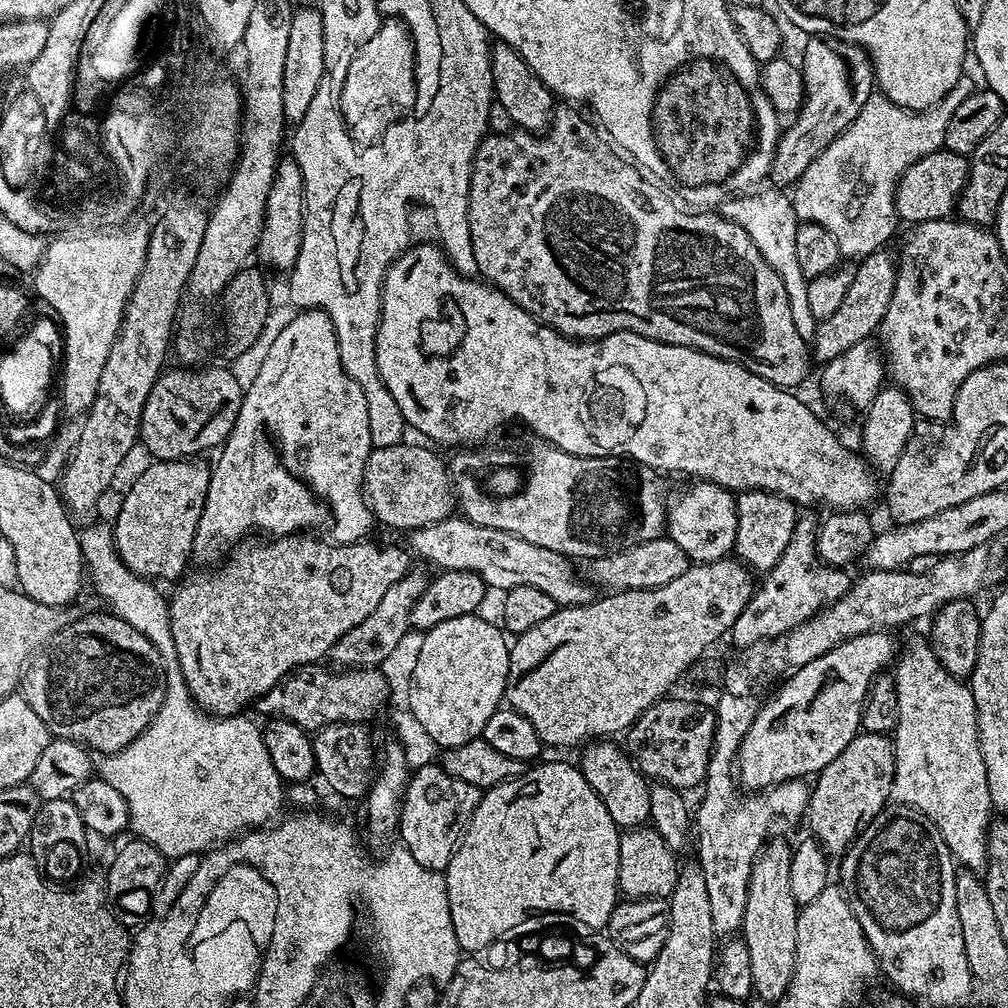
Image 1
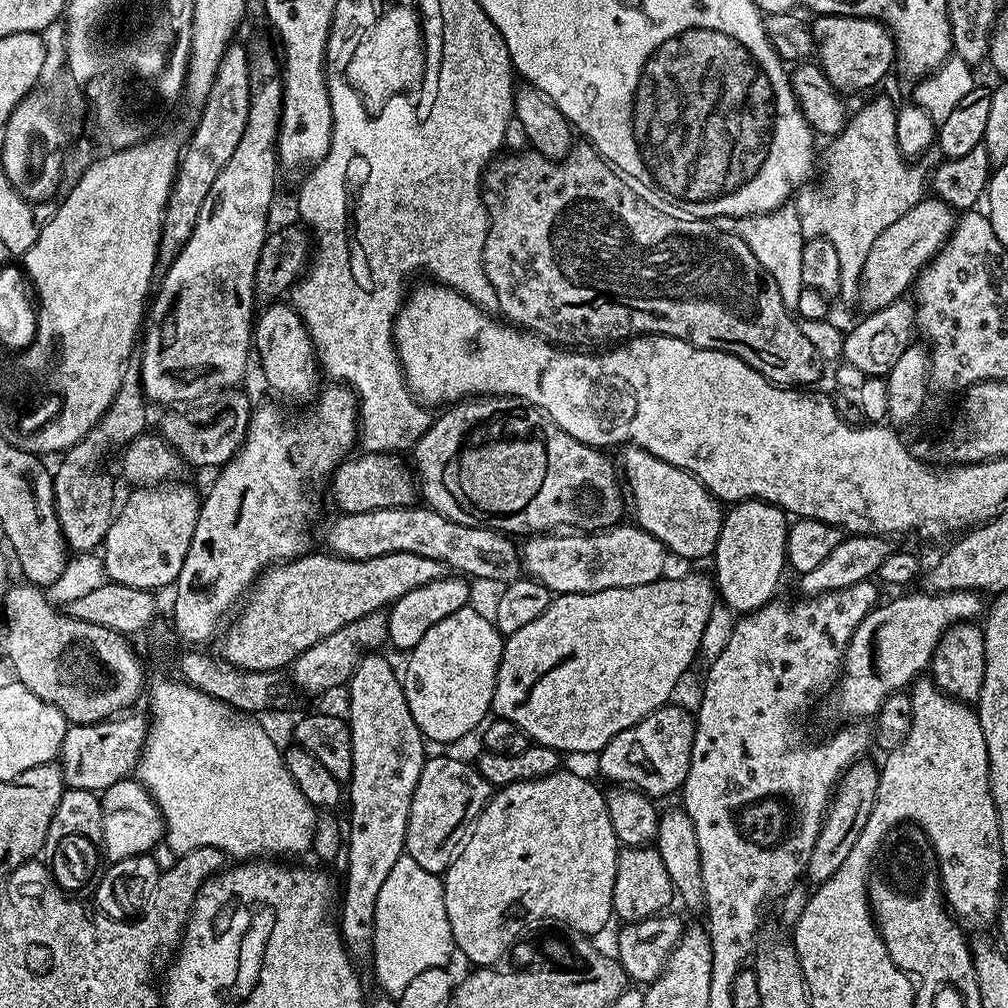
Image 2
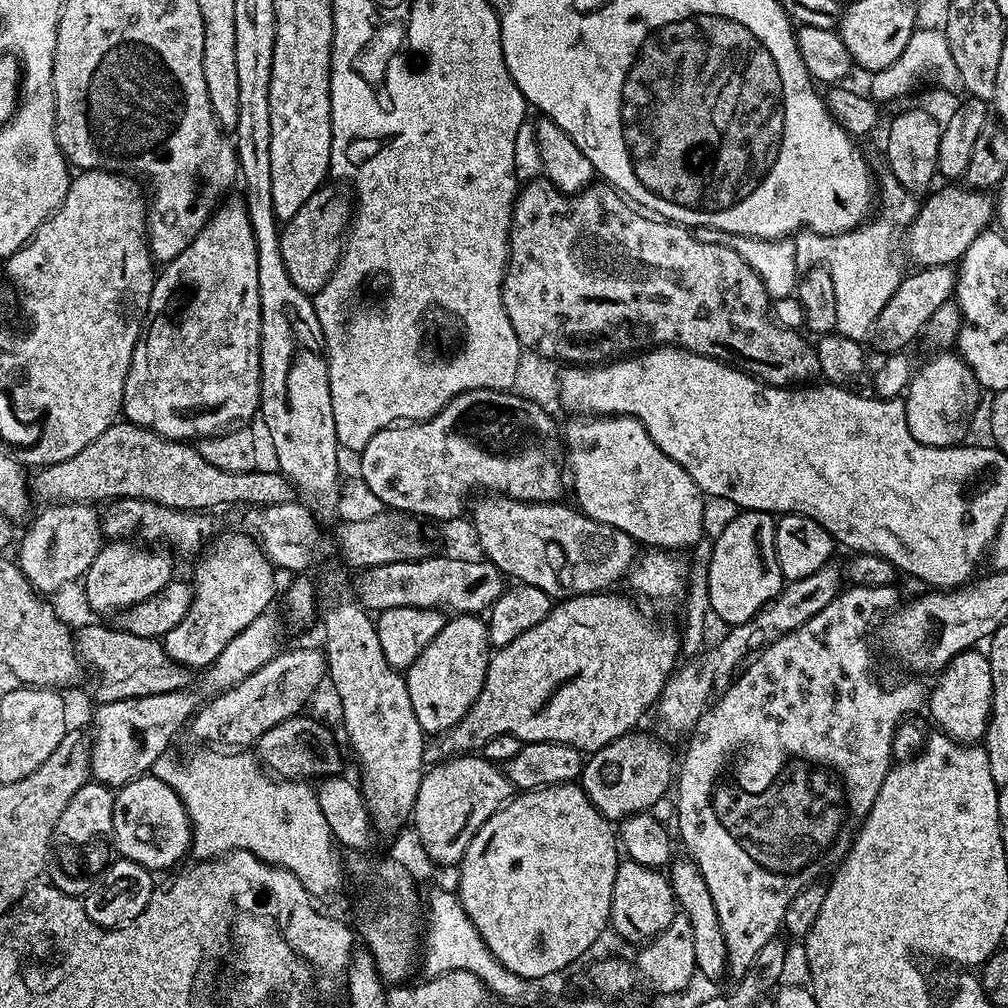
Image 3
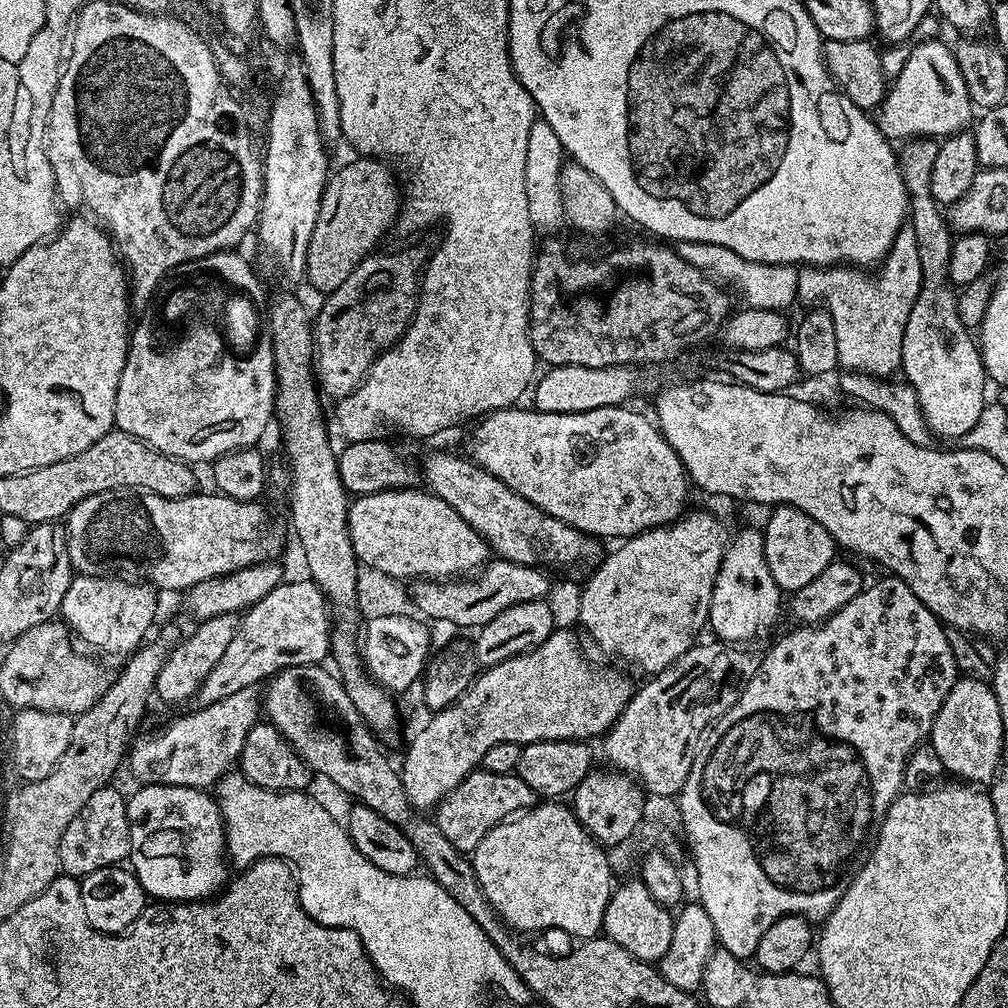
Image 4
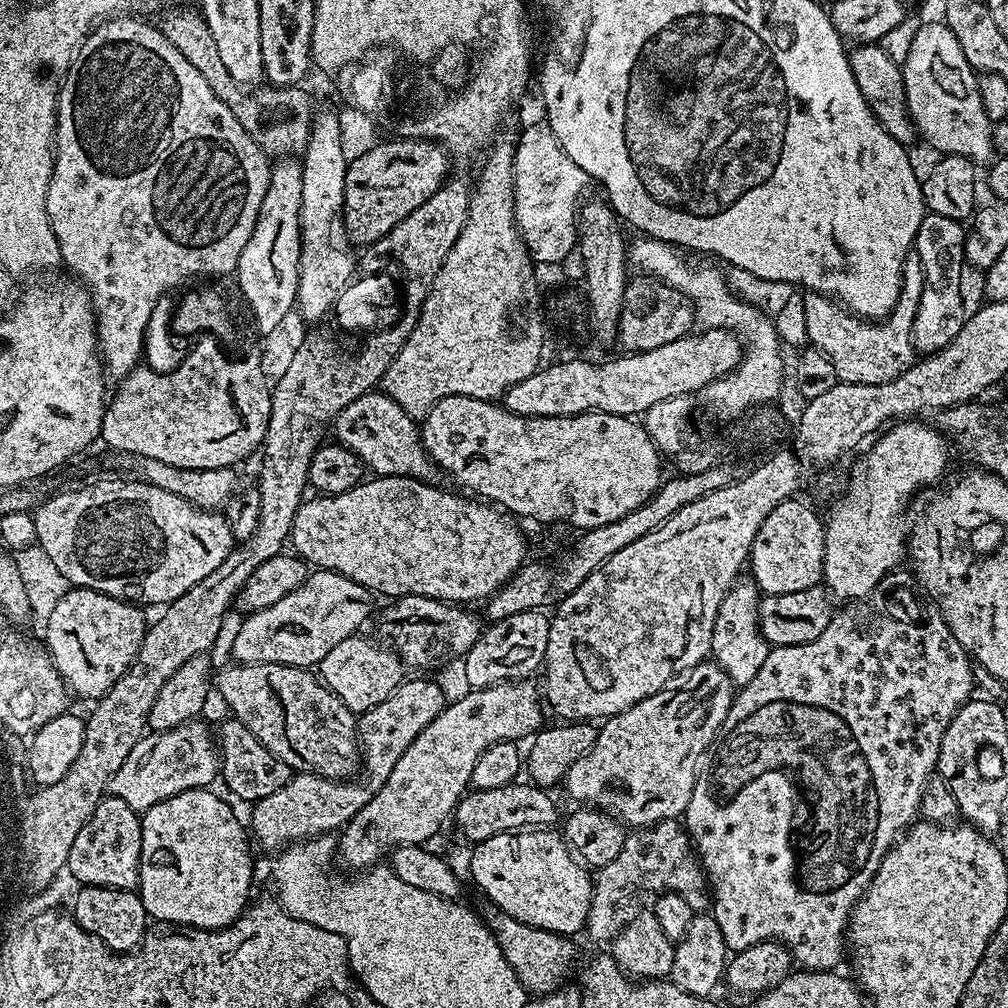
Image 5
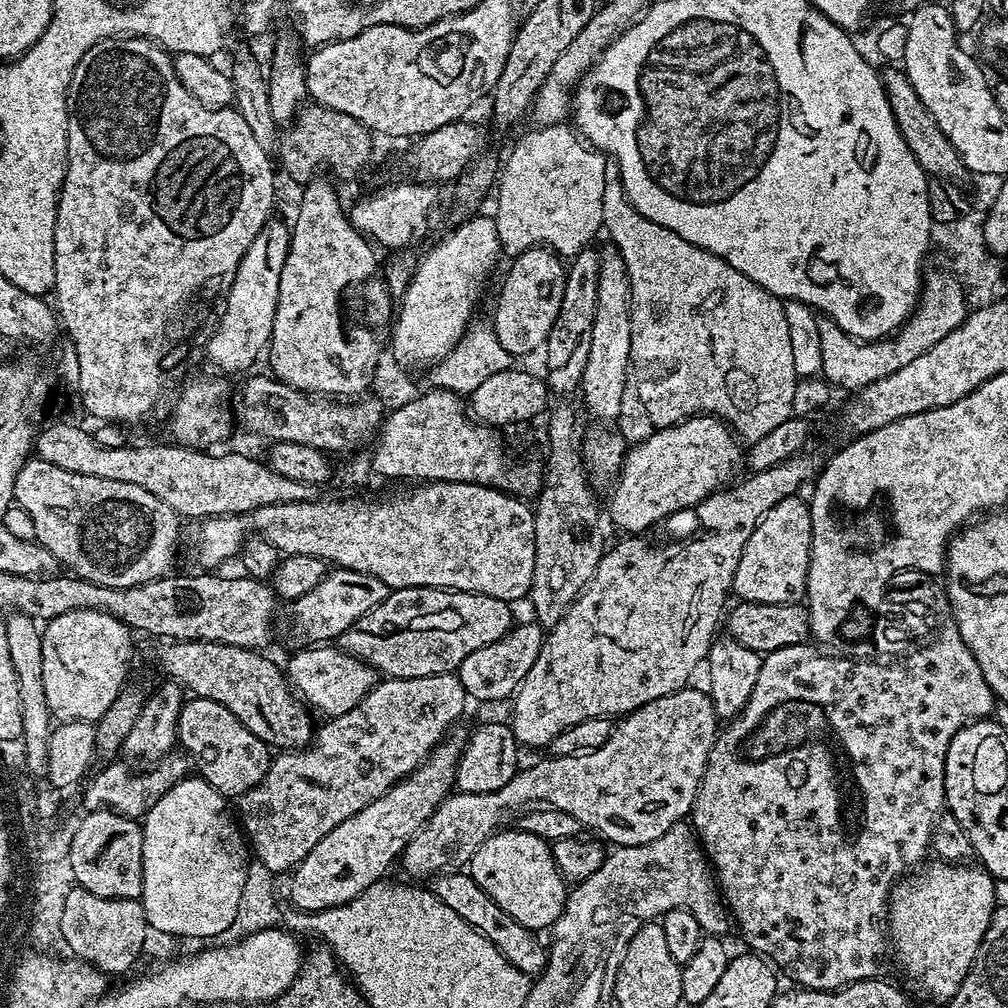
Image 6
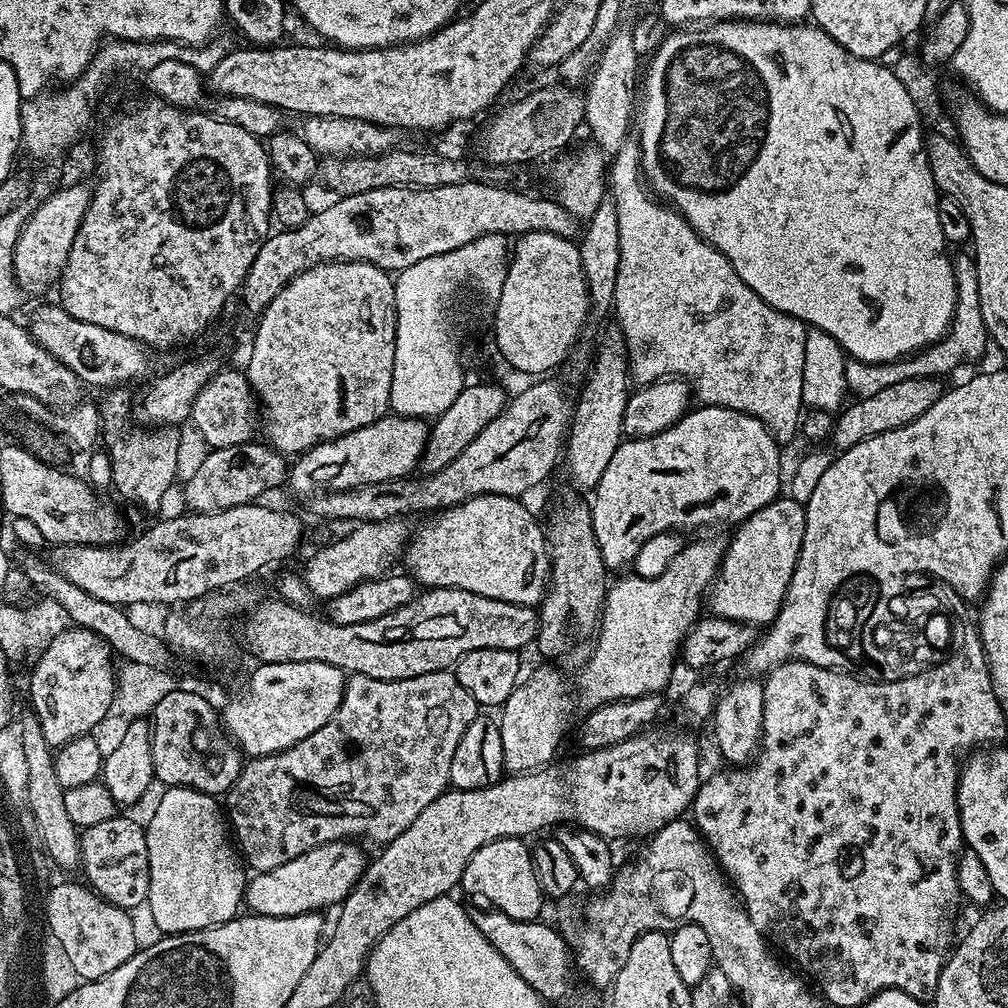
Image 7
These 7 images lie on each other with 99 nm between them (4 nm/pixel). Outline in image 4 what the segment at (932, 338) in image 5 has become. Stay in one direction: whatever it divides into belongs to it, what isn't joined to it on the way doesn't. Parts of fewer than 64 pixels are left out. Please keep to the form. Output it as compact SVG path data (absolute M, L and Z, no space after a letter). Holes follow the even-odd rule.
M931 137L914 138L907 141L901 147L903 149L899 149L897 155L903 184L908 194L908 218L914 226L914 236L918 241L918 258L921 259L923 272L923 286L920 288L914 306L911 307L910 317L907 318L906 329L903 331L900 368L906 374L905 381L918 394L923 417L926 418L927 426L933 435L939 439L942 437L960 440L974 428L987 405L988 379L984 363L981 361L979 345L971 331L958 318L956 292L948 278L948 264L954 236L941 205L935 200L930 190L932 168L936 161L938 145L939 143Z

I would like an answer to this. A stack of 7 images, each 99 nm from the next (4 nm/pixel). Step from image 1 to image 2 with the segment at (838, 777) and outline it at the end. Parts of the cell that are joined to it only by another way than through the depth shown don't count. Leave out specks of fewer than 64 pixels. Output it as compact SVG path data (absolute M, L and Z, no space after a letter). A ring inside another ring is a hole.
M861 758L846 769L844 776L836 786L835 793L824 813L824 824L820 827L818 842L814 842L814 850L808 859L806 875L813 880L813 885L819 886L835 874L838 866L846 862L854 842L858 842L858 834L862 834L862 826L866 826L866 818L870 818L870 810L874 810L874 802L878 794L880 769L868 758Z

